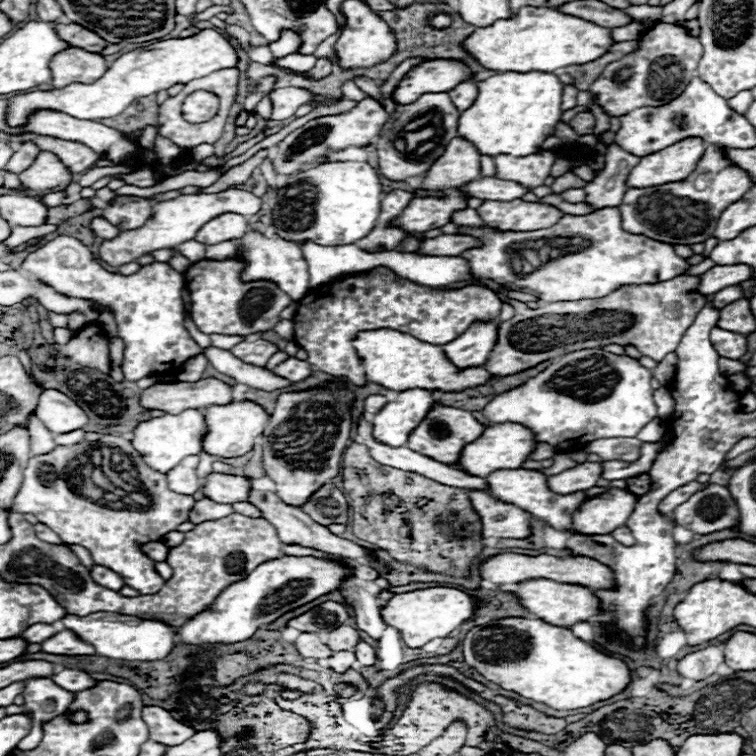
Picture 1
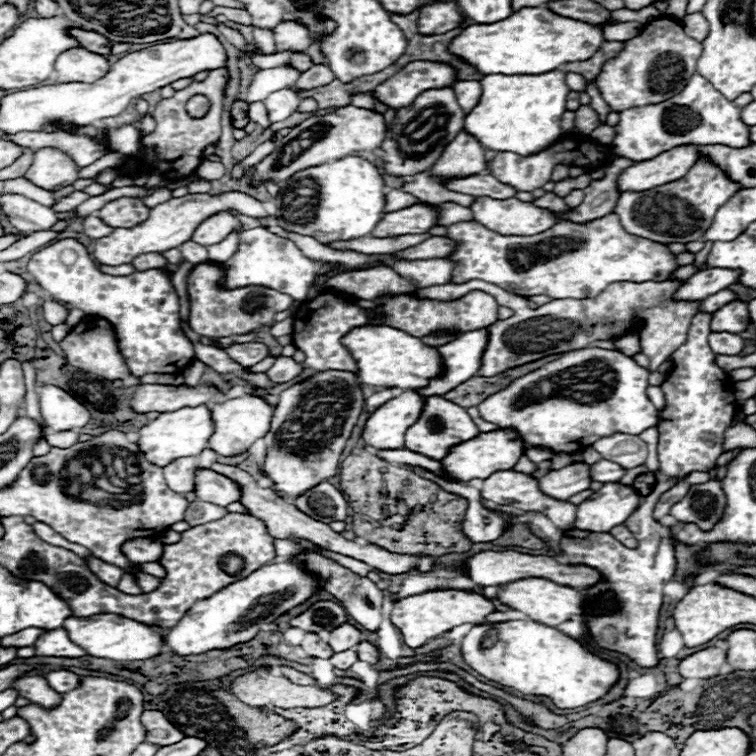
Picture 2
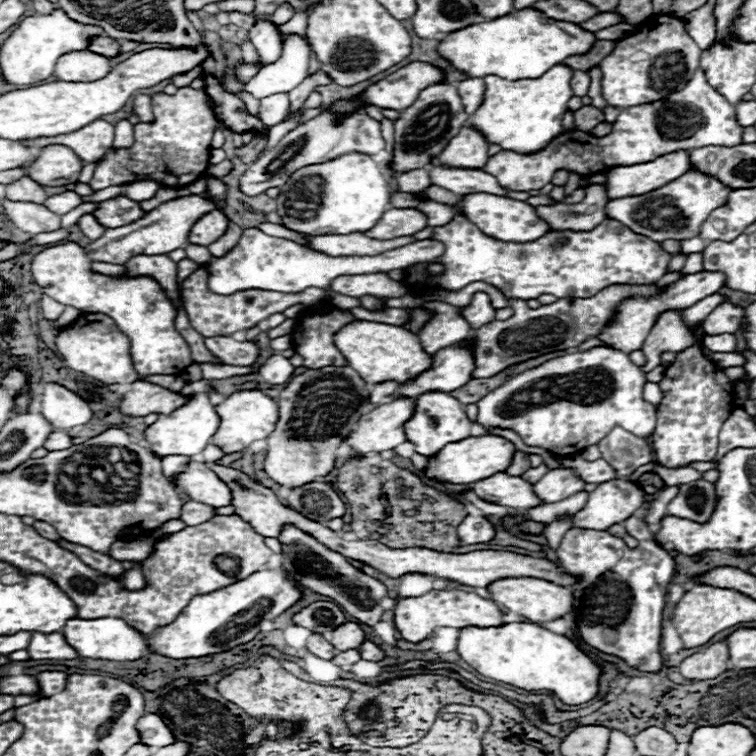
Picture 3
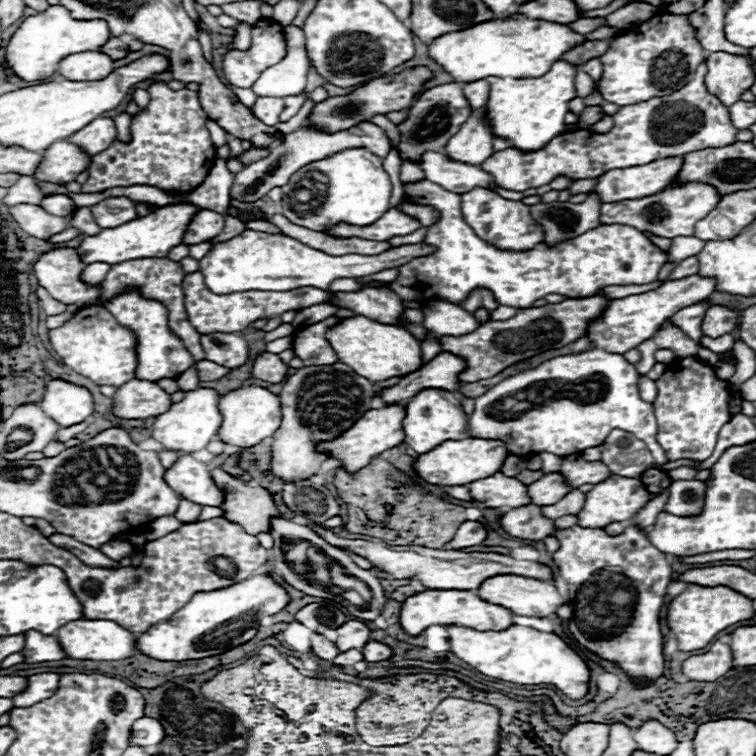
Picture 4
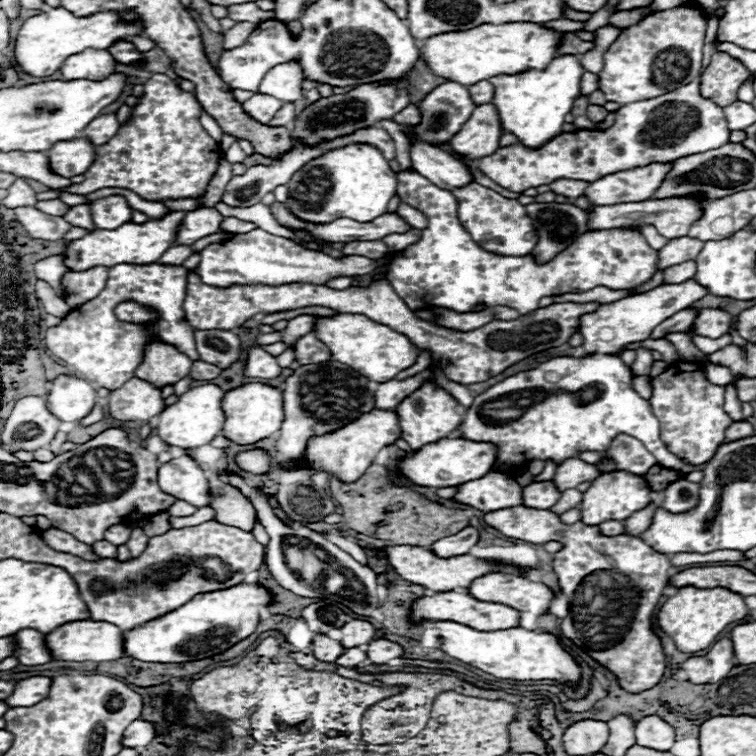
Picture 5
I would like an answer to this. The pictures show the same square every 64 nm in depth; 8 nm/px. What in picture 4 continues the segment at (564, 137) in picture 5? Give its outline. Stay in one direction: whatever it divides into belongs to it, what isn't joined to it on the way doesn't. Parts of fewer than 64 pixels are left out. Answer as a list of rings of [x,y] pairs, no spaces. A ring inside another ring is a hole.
[[[702,62],[694,74],[694,80],[682,90],[676,90],[676,94],[652,98],[652,102],[640,102],[636,106],[622,106],[614,116],[614,128],[606,134],[594,134],[590,130],[564,132],[536,152],[522,152],[516,148],[494,152],[492,158],[488,158],[488,162],[480,168],[492,174],[500,188],[524,192],[528,188],[550,184],[560,174],[574,180],[598,178],[614,168],[648,164],[660,158],[684,156],[704,148],[730,146],[736,142],[738,130],[732,126],[728,108],[704,86],[706,72],[707,68]]]

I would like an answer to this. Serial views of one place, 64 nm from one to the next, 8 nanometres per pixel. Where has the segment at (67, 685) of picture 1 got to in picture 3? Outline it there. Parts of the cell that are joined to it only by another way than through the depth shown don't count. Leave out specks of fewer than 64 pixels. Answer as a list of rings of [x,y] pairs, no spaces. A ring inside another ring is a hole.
[[[42,672],[42,674],[36,674],[36,678],[40,682],[44,696],[54,696],[54,694],[62,692],[66,682],[68,682],[66,672]]]

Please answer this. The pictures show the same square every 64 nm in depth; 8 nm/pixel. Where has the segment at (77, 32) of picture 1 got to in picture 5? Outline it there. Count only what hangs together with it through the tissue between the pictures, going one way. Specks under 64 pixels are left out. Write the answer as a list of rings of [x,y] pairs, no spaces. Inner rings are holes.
[[[118,40],[114,42],[108,52],[114,56],[116,62],[124,62],[124,64],[132,64],[132,62],[138,62],[140,60],[140,52],[130,44],[130,42],[124,42],[124,40]]]

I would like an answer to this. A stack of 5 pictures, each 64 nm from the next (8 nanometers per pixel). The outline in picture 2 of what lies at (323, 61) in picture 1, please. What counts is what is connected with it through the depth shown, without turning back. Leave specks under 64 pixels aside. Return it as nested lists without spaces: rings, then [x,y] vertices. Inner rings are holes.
[[[314,64],[310,70],[300,74],[300,78],[296,82],[296,86],[298,86],[296,92],[310,90],[310,88],[316,88],[316,86],[324,86],[324,84],[330,84],[332,80],[334,80],[334,74],[326,64]]]

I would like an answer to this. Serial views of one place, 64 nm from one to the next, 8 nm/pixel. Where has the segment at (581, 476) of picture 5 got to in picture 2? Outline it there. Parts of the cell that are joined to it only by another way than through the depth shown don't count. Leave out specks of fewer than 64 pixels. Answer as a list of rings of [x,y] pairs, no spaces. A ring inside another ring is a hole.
[[[598,460],[596,464],[592,464],[592,480],[598,480],[598,482],[618,482],[624,474],[626,470],[616,462]]]

